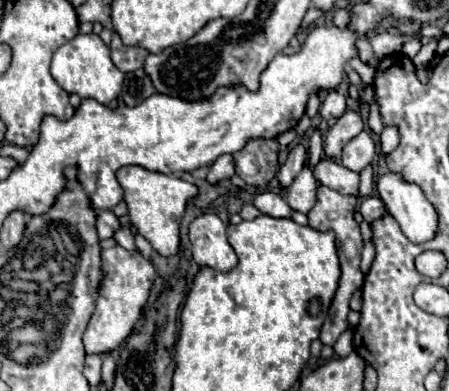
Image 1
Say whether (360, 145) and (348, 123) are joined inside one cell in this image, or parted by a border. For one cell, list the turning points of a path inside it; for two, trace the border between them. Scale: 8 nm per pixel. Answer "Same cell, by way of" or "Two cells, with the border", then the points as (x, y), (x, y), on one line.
Two cells, with the border (340, 161), (342, 149), (346, 146), (346, 143), (366, 129)

